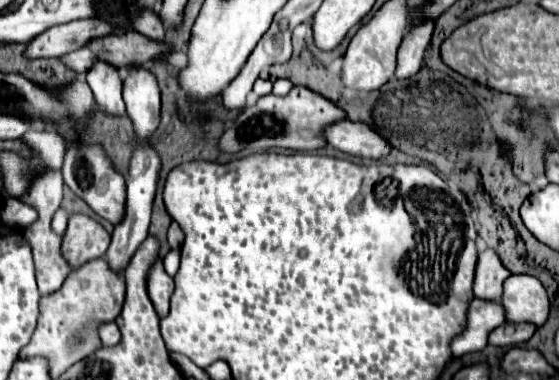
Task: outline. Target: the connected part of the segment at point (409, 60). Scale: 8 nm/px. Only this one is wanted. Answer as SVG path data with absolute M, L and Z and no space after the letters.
M421 22L415 24L409 30L409 34L403 38L397 52L397 70L395 70L397 80L407 80L421 70L423 52L431 40L431 32L433 32L433 22Z

